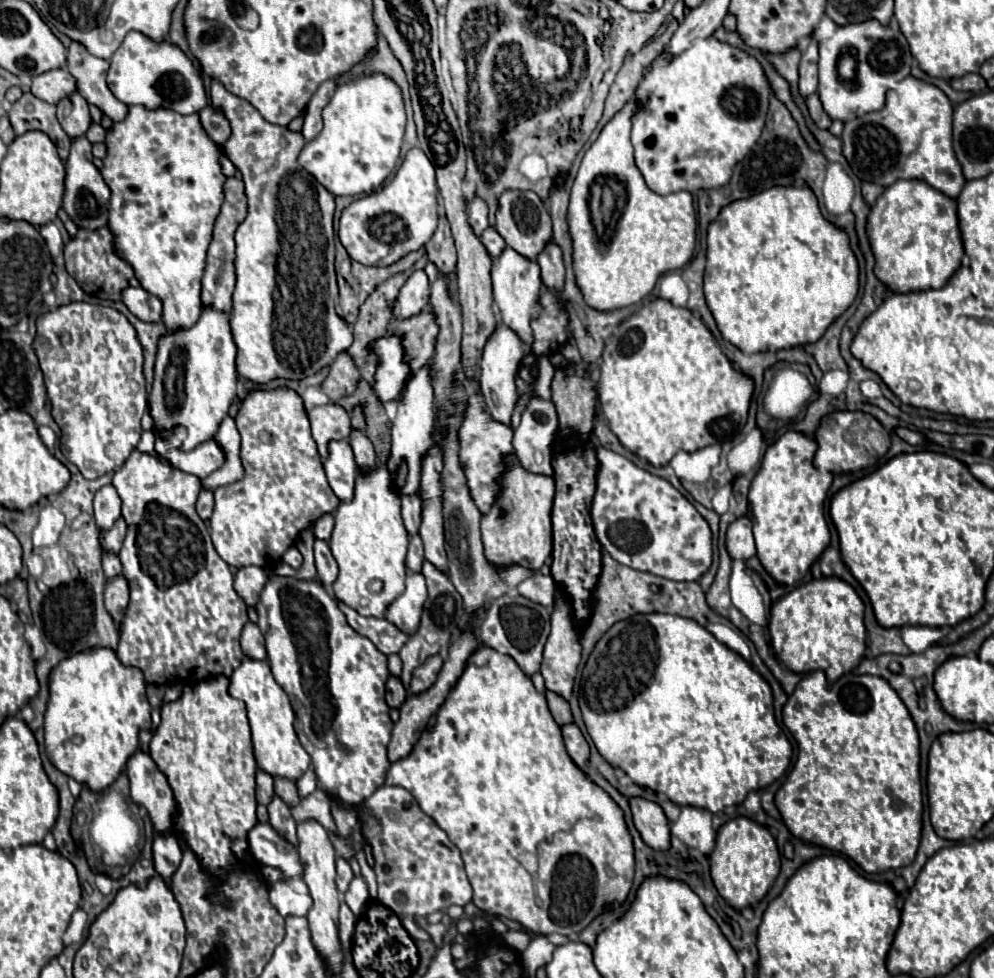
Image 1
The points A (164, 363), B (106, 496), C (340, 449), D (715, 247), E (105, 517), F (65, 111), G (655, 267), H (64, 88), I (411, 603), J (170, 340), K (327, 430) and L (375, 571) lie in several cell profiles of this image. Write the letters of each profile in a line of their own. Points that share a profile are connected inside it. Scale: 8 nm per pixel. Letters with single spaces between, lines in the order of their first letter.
A J
B E
C
D
F
G
H
I
K
L

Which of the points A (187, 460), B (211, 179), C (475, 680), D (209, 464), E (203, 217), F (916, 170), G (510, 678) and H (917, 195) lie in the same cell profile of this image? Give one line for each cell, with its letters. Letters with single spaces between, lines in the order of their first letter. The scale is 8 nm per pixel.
A D
B E
C G
F
H

